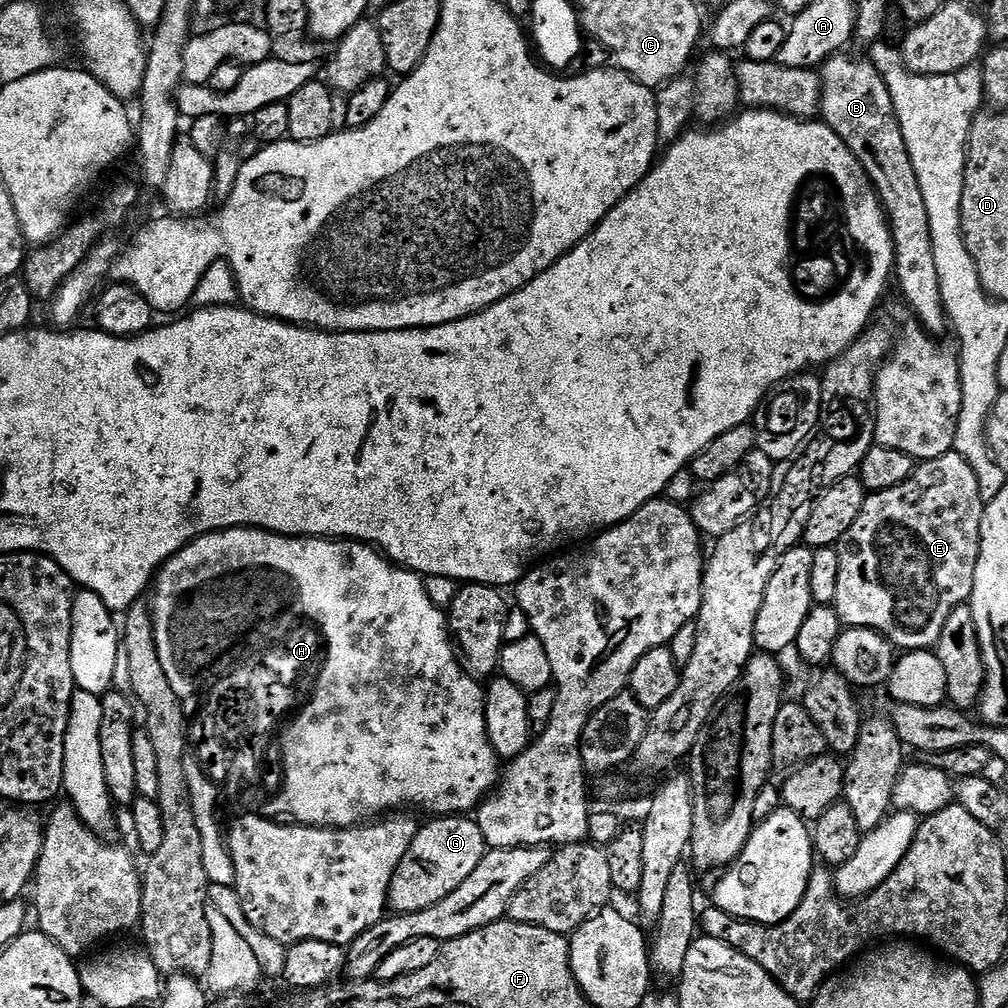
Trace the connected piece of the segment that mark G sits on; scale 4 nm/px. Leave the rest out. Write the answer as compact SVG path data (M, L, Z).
M471 815L438 816L429 821L417 831L410 850L406 850L406 858L402 858L390 882L388 906L393 913L426 910L442 902L442 898L454 894L454 890L474 874L478 862L482 862L490 850Z

